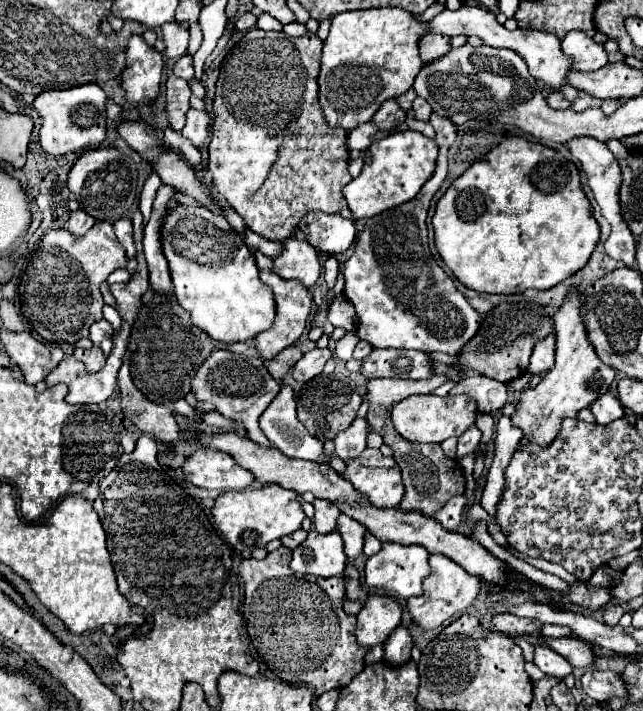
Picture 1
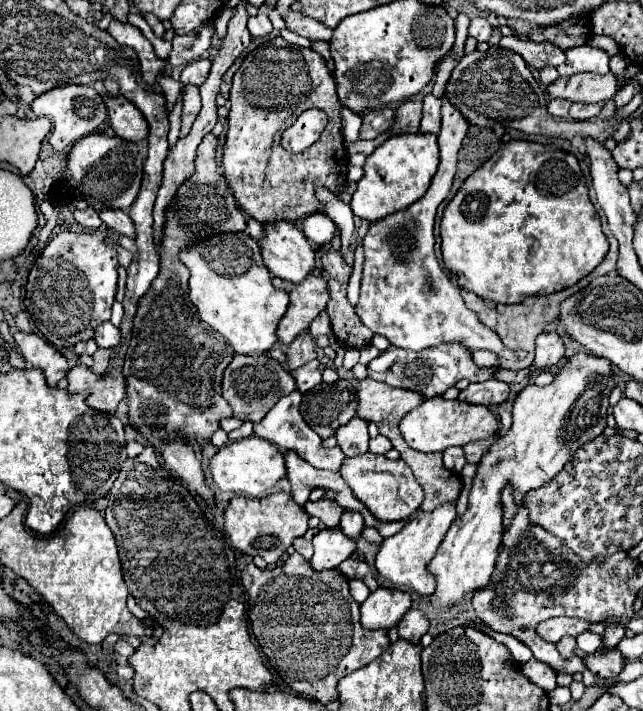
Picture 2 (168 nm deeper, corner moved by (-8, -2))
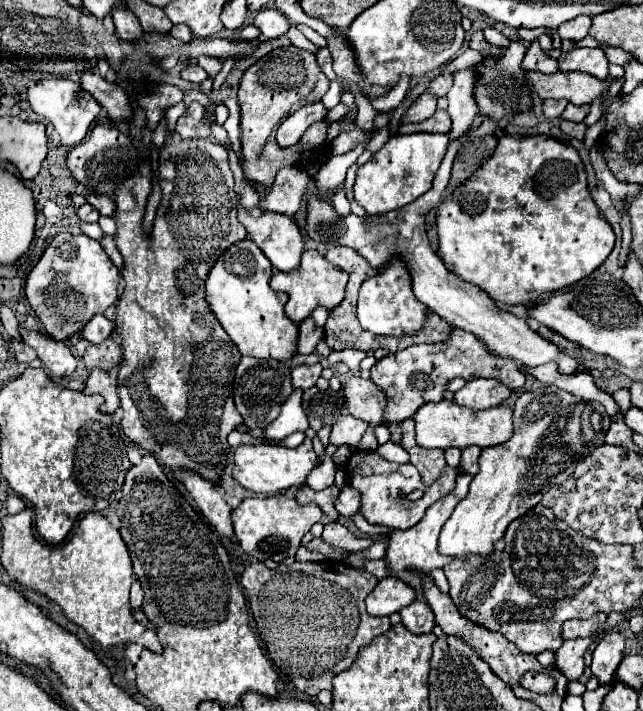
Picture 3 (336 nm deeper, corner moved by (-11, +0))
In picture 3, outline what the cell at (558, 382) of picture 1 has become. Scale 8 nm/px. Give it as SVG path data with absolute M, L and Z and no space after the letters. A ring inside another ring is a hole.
M542 386L540 392L522 392L514 406L514 436L492 448L484 448L480 454L480 470L470 482L468 496L456 506L454 514L444 524L440 538L438 538L438 550L442 556L468 560L470 556L486 558L494 552L494 542L498 542L510 522L514 522L518 516L534 508L544 490L550 490L556 484L562 484L576 468L576 464L588 456L596 446L604 444L604 436L610 428L610 416L606 408L600 402L584 402L582 398L560 390L558 386Z

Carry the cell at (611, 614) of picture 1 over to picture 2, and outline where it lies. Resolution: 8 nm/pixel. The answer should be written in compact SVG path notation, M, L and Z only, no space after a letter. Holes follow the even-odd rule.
M607 624L605 634L603 634L601 650L613 650L621 642L623 636L625 636L625 626L623 624Z

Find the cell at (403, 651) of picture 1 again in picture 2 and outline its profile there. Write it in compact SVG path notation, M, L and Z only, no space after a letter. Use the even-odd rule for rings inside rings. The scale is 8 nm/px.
M409 610L397 624L399 636L409 642L419 642L421 636L429 630L429 620L423 616L421 610Z

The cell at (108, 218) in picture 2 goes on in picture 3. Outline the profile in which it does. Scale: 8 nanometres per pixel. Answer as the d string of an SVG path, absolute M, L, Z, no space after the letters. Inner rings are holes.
M88 192L88 202L102 214L102 216L114 216L116 214L116 202L110 196L100 196L96 192Z

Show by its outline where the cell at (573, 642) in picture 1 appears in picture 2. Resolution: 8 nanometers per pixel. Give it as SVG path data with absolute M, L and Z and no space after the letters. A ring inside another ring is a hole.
M617 648L613 652L601 652L601 650L597 650L595 654L587 656L585 664L587 664L587 668L595 676L609 680L609 678L615 678L623 670L625 658L621 656L621 652Z

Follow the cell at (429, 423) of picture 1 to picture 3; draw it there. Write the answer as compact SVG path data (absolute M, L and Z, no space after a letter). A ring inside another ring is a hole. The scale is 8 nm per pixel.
M440 400L440 402L426 402L414 414L416 422L416 442L422 448L466 448L466 446L498 446L512 436L512 410L508 406L496 406L488 410L470 410L458 406L454 400Z

